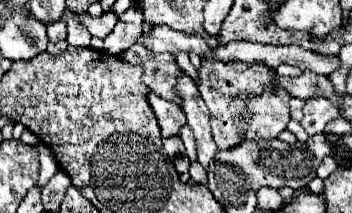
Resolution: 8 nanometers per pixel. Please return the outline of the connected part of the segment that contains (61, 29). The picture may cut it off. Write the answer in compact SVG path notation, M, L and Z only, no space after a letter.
M45 22L45 28L47 28L47 34L49 34L49 40L51 42L59 42L59 40L65 40L67 38L67 26L63 26L63 22Z

